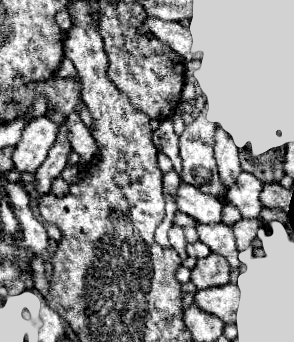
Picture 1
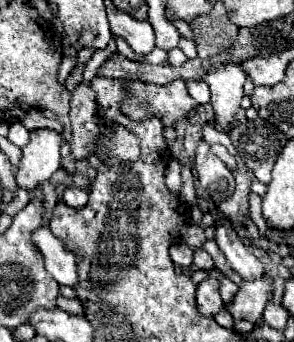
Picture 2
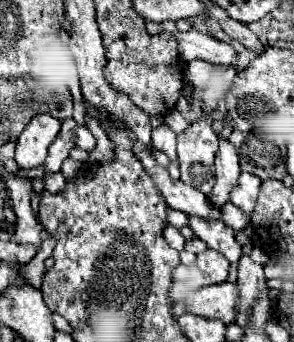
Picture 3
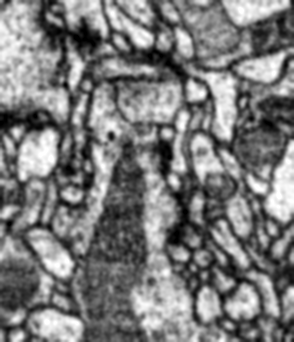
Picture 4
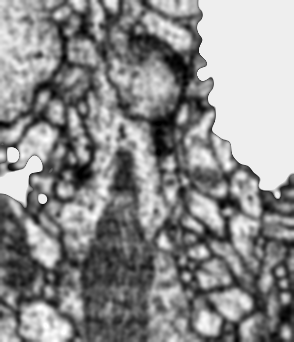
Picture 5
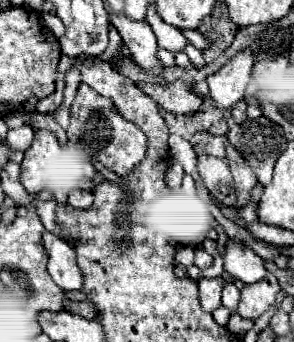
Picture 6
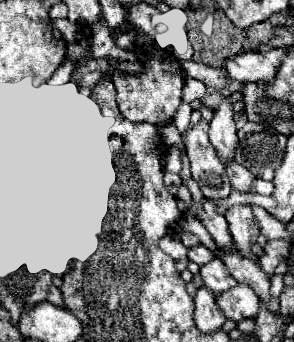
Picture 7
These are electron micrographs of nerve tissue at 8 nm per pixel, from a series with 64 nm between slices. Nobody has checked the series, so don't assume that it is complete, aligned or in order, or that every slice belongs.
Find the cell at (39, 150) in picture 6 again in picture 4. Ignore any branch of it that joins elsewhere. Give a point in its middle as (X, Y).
(38, 156)

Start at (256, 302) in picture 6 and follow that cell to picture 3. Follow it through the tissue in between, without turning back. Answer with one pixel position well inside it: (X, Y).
(215, 302)

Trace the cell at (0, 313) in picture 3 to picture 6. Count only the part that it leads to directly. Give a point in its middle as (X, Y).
(83, 336)

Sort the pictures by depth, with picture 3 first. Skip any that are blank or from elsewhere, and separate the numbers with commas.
3, 1, 5, 7, 4, 2, 6

